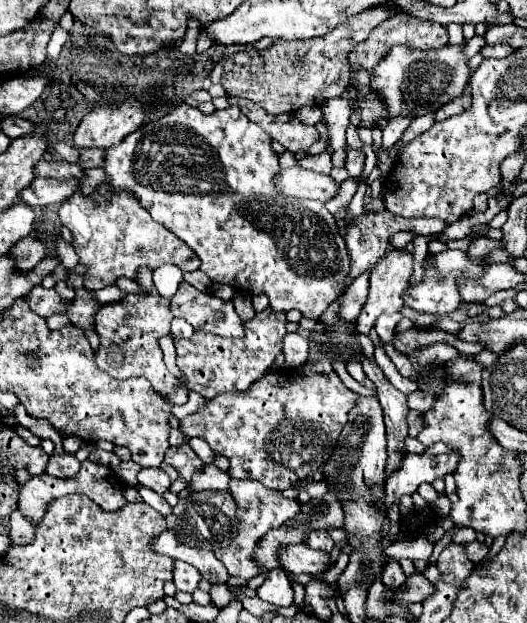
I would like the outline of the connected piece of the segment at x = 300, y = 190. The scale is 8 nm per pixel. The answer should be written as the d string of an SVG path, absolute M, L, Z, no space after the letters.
M298 165L276 173L274 185L278 187L280 195L284 195L284 197L318 199L322 203L330 201L334 197L334 193L338 191L336 183L330 179L330 175L308 171Z

